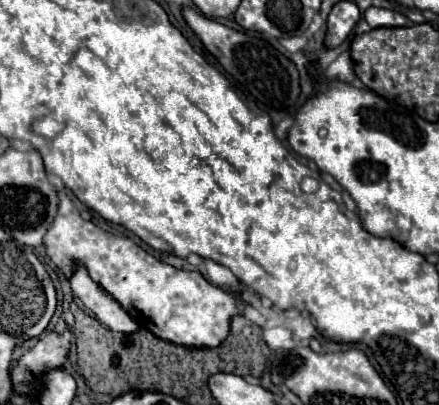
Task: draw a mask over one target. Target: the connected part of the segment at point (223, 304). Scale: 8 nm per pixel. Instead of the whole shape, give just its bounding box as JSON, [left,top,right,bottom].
[44,188,242,346]

